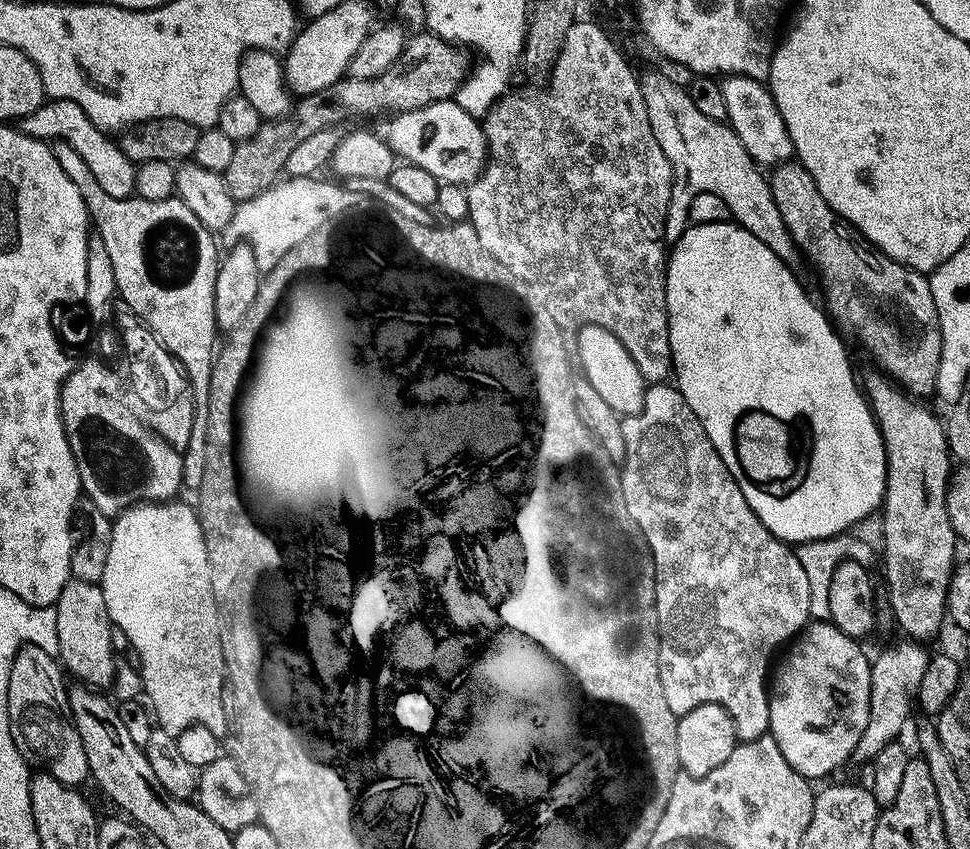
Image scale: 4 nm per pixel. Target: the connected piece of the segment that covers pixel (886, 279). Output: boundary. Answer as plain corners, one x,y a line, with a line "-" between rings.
785,162
775,169
776,173
771,173
770,183
772,186
772,197
778,206
778,210
782,214
782,222
786,226
786,230
792,235
792,240
796,243
797,249
805,256
810,263
816,267
816,272
820,275
820,284
824,287
824,300
826,305
826,312
829,317
845,333
849,332
850,335
856,336
856,340
865,348
866,351
872,355
872,360
877,369
883,372
890,380
896,381
905,392
911,394
916,398
928,398
924,396
932,396
936,391
936,379
938,378
938,366
940,365
940,351
942,350
942,330
940,329
940,319
938,318
938,306
934,306
934,294
928,285
928,276
922,272
913,272
912,269
907,268
904,264
899,264
896,260
891,260
885,255
879,255
879,260
874,261
875,253
862,241
859,232
853,230
848,226
841,226
838,223
838,217
832,208
826,202
826,198
822,198
822,194
818,190
818,186
814,182
814,178
804,169
804,165
799,162

